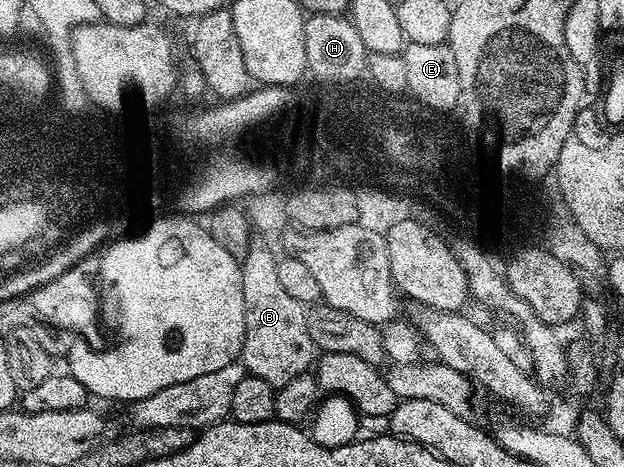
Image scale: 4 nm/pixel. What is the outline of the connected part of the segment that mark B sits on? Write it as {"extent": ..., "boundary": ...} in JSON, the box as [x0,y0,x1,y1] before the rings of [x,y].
{"extent":[241,242,316,388],"boundary":[[[254,242],[248,248],[247,254],[241,261],[243,302],[246,306],[246,330],[244,331],[241,363],[245,371],[263,381],[270,382],[274,388],[281,388],[291,379],[305,375],[316,358],[316,347],[310,338],[308,315],[305,305],[291,297],[278,277],[278,256],[266,245]]]}

